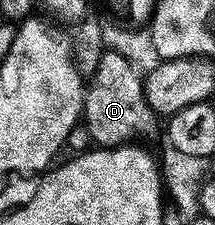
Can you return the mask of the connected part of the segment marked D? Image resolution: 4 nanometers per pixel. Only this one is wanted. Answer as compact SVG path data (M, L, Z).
M105 51L100 64L86 88L83 127L88 127L93 145L100 148L118 148L133 142L144 142L147 136L161 131L162 120L148 104L145 77L130 66L130 62L114 51Z

